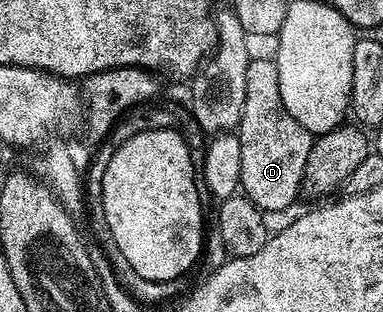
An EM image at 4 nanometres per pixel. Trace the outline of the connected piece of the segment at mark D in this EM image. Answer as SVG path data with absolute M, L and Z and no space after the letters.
M265 57L250 60L247 67L247 99L243 99L241 124L236 130L243 151L240 192L266 215L281 213L293 205L301 193L301 180L307 167L307 155L315 140L283 107L279 95L279 71L276 60Z

